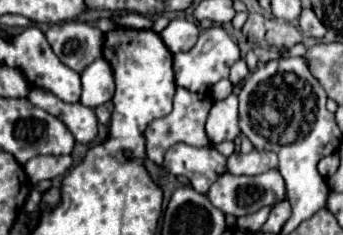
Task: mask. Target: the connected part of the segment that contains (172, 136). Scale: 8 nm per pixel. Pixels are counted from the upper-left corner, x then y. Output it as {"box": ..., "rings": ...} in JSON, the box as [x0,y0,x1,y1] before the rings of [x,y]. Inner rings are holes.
{"box":[143,88,213,164],"rings":[[[177,88],[175,98],[173,98],[173,110],[171,110],[171,114],[153,120],[145,128],[145,132],[143,132],[147,158],[151,162],[155,162],[155,164],[163,164],[165,152],[173,144],[179,144],[179,142],[185,142],[189,146],[209,146],[209,140],[207,140],[207,134],[205,134],[203,126],[207,122],[211,106],[213,106],[213,100],[211,100],[209,94],[195,94],[195,92],[187,92],[185,88]]]}

